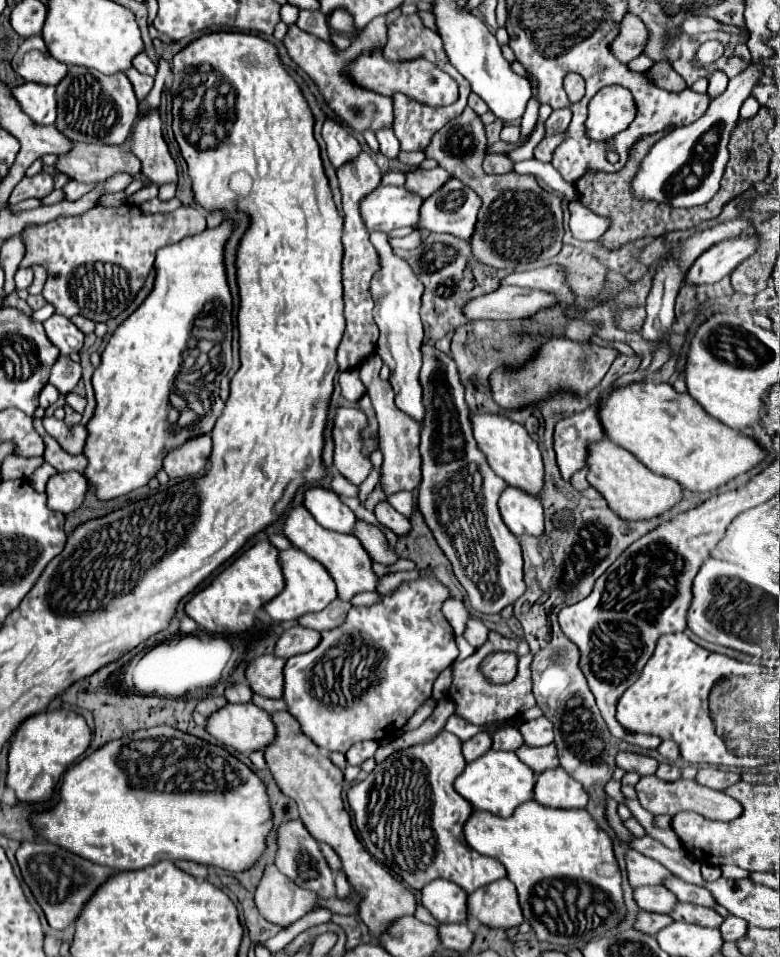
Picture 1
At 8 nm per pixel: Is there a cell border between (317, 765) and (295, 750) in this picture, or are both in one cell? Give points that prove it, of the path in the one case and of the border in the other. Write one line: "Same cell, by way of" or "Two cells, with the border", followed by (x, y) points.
Same cell, by way of (313, 765)

